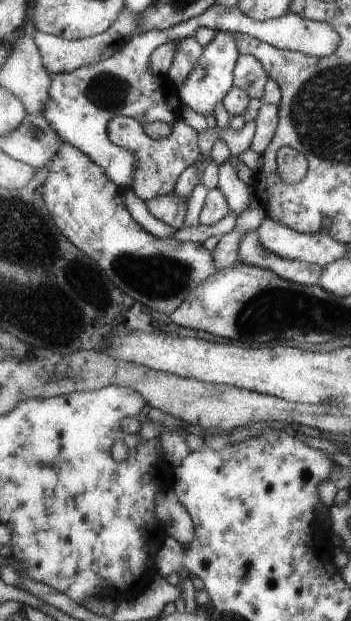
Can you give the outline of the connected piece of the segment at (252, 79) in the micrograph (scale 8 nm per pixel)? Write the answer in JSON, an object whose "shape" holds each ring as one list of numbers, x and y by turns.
{"shape":[[238,54,232,70,232,86,245,90,249,98,260,99,267,74,261,62,251,55]]}

